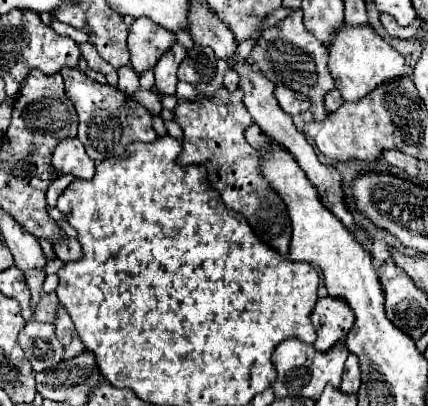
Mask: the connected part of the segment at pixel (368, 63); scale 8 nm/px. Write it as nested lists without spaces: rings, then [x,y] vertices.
[[[344,24],[336,34],[334,42],[328,44],[330,50],[330,72],[336,80],[336,88],[340,90],[346,102],[356,102],[376,90],[380,84],[388,84],[400,80],[404,76],[412,76],[412,66],[406,64],[404,56],[398,54],[386,40],[382,40],[372,26],[348,26]]]

